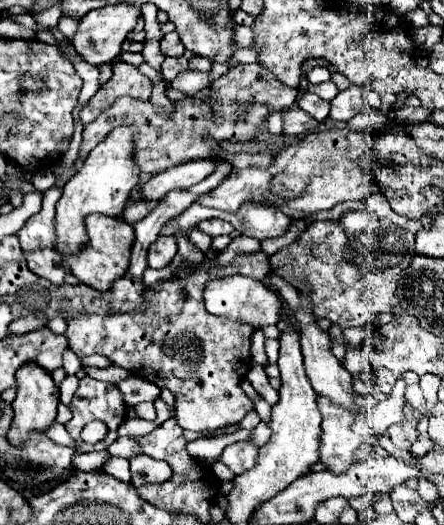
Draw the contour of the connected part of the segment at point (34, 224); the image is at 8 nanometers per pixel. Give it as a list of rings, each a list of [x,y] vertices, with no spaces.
[[[52,185],[42,199],[42,209],[32,215],[26,225],[18,231],[20,249],[24,253],[32,253],[34,249],[50,249],[56,243],[56,219],[54,219],[54,205],[60,199],[62,187]]]

